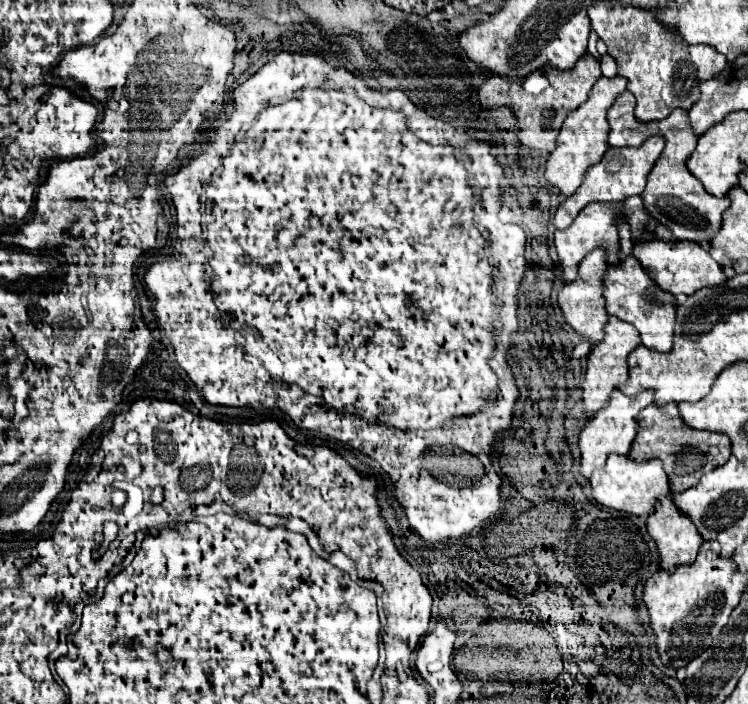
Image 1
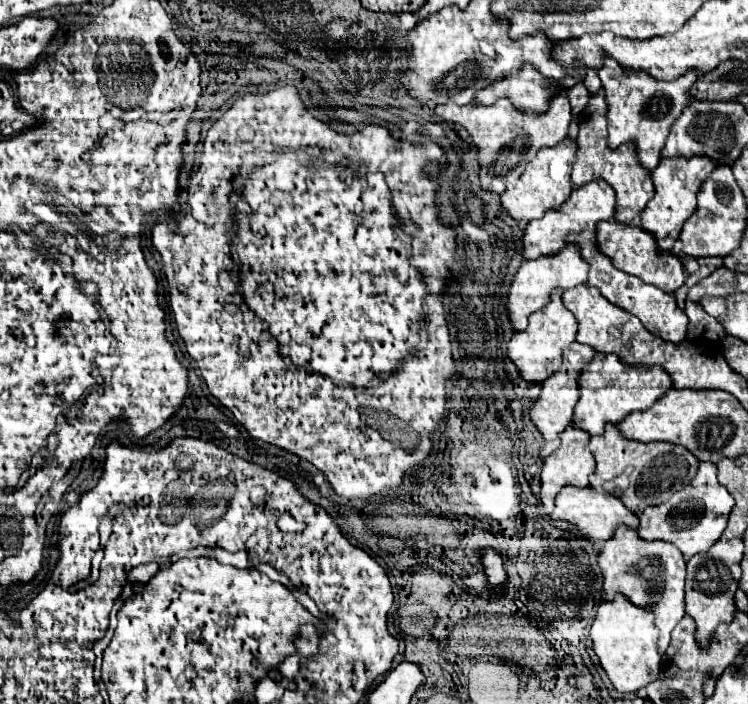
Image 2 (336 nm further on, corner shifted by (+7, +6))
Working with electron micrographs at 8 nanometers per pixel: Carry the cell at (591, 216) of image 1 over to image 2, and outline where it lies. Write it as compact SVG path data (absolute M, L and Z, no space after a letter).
M565 246L555 256L537 258L535 262L523 262L521 268L513 274L511 286L507 290L507 304L505 304L513 332L523 332L527 328L529 314L541 310L549 302L549 292L553 288L569 290L577 284L583 284L587 278L587 272L589 272L589 264L581 258L577 246Z

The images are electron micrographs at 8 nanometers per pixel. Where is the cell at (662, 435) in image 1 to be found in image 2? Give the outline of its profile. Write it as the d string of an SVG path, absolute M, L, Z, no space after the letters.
M607 426L603 436L593 436L589 440L589 450L595 456L595 472L589 476L589 486L617 496L633 512L669 500L697 474L697 460L683 446L673 446L669 442L629 442L621 438L615 426Z

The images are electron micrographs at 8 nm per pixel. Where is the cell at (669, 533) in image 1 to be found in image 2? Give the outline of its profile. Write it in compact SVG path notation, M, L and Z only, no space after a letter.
M617 528L613 538L601 546L597 554L597 564L603 576L601 600L613 598L615 594L623 594L635 606L653 612L655 626L659 628L657 650L663 656L671 640L671 630L685 616L685 610L683 610L685 606L683 602L685 560L681 558L681 552L677 550L677 546L667 544L667 542L645 542L637 538L635 530Z

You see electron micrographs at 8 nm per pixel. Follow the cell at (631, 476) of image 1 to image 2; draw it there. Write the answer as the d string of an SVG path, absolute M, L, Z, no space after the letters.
M565 486L557 498L555 498L555 510L551 514L551 520L565 520L575 524L577 528L577 536L585 538L585 540L609 540L613 536L615 526L625 526L625 528L637 528L637 516L633 512L629 512L625 508L623 502L619 502L619 498L605 494L605 492L597 492L593 488L583 488L583 490L575 490L573 486Z

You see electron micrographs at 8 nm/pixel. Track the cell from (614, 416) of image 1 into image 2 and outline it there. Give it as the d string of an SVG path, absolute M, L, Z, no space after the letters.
M568 426L559 437L561 440L559 450L555 450L545 460L543 470L541 470L541 508L543 508L545 514L553 512L555 496L563 486L571 484L571 486L577 486L577 488L585 488L589 484L589 474L593 474L593 466L595 466L593 454L589 452L588 447L591 436L587 432Z

